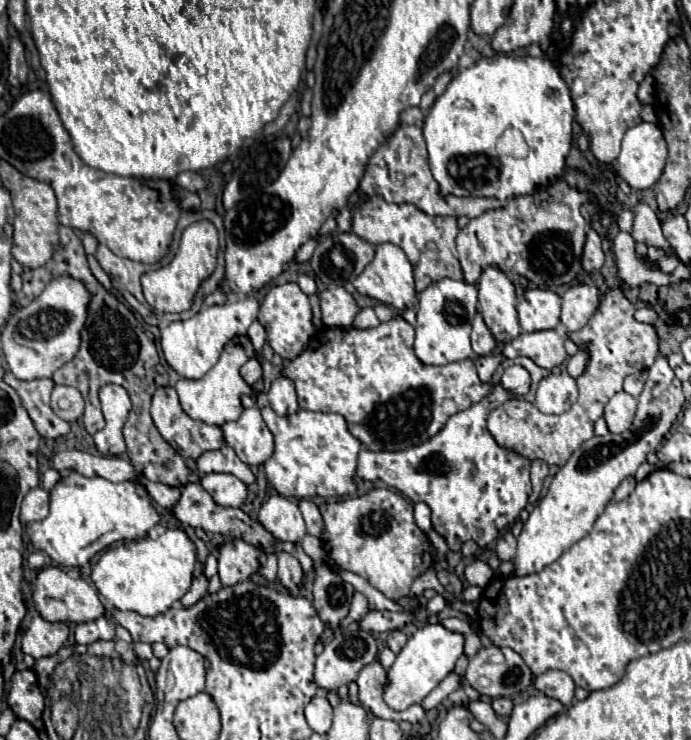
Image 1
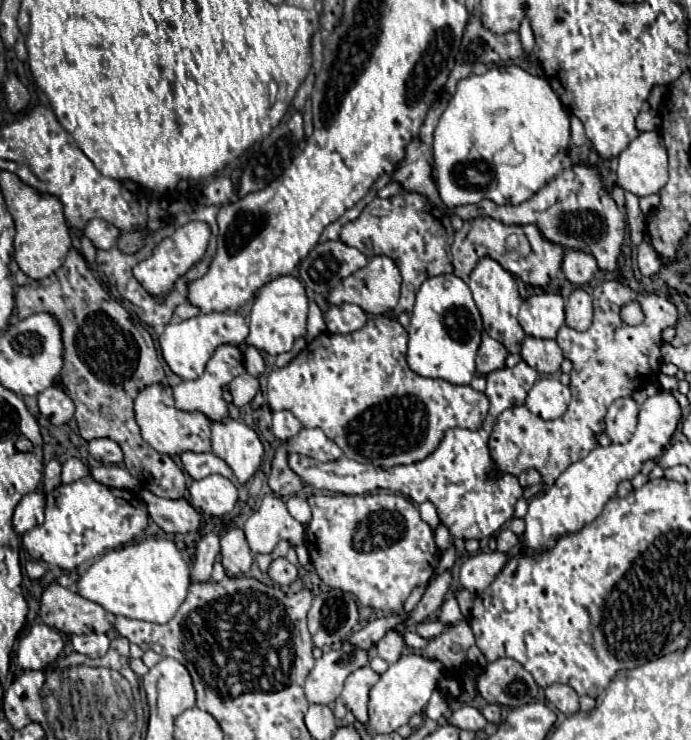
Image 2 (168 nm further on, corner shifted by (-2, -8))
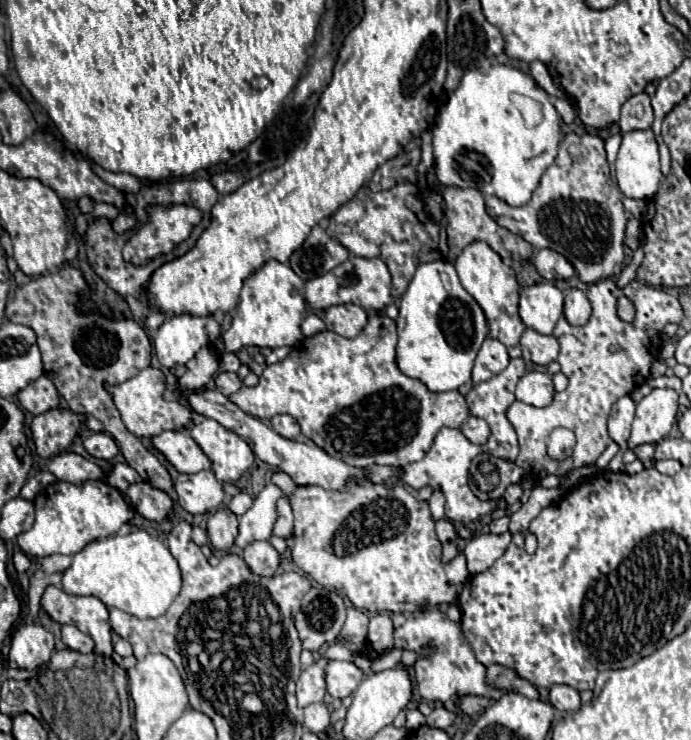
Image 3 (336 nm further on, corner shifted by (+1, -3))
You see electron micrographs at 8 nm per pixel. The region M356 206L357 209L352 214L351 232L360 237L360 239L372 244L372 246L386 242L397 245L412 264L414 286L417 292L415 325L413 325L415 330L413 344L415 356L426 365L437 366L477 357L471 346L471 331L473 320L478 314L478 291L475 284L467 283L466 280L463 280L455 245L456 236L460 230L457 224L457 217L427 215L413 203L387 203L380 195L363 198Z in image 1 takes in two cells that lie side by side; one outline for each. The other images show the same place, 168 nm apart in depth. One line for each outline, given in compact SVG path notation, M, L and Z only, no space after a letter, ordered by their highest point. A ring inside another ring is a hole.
M380 195L363 198L356 206L352 214L351 232L372 246L388 242L402 249L412 264L417 294L431 282L439 281L439 278L463 280L455 245L460 230L457 217L427 215L413 203L387 203Z
M439 278L417 294L415 310L415 356L426 365L446 365L477 357L471 346L471 331L477 310L475 284L454 278Z

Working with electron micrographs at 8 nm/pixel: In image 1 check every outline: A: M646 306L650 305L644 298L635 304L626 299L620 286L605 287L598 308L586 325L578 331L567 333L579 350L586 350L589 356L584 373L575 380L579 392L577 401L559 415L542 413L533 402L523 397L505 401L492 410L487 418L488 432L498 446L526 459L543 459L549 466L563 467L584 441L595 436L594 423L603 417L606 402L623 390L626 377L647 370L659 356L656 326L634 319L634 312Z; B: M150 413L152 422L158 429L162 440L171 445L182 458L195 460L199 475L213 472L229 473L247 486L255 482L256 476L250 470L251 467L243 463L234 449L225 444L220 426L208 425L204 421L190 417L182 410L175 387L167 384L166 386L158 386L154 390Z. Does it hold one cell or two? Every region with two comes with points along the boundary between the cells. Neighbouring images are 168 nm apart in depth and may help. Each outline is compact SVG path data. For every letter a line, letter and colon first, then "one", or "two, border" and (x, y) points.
A: one
B: two, border (225, 444), (213, 450), (205, 450), (195, 460)

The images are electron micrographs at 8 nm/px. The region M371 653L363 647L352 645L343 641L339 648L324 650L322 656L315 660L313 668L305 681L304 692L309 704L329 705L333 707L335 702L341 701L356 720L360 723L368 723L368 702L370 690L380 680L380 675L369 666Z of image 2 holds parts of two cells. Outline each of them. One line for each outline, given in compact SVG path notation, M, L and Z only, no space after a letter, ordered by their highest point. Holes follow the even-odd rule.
M343 641L339 648L324 650L303 685L309 704L333 707L340 701L348 674L369 665L370 656L367 649L347 641Z
M369 665L356 669L356 671L349 673L348 678L346 678L344 690L340 694L340 701L360 723L368 723L369 694L378 680L380 680L380 675Z

